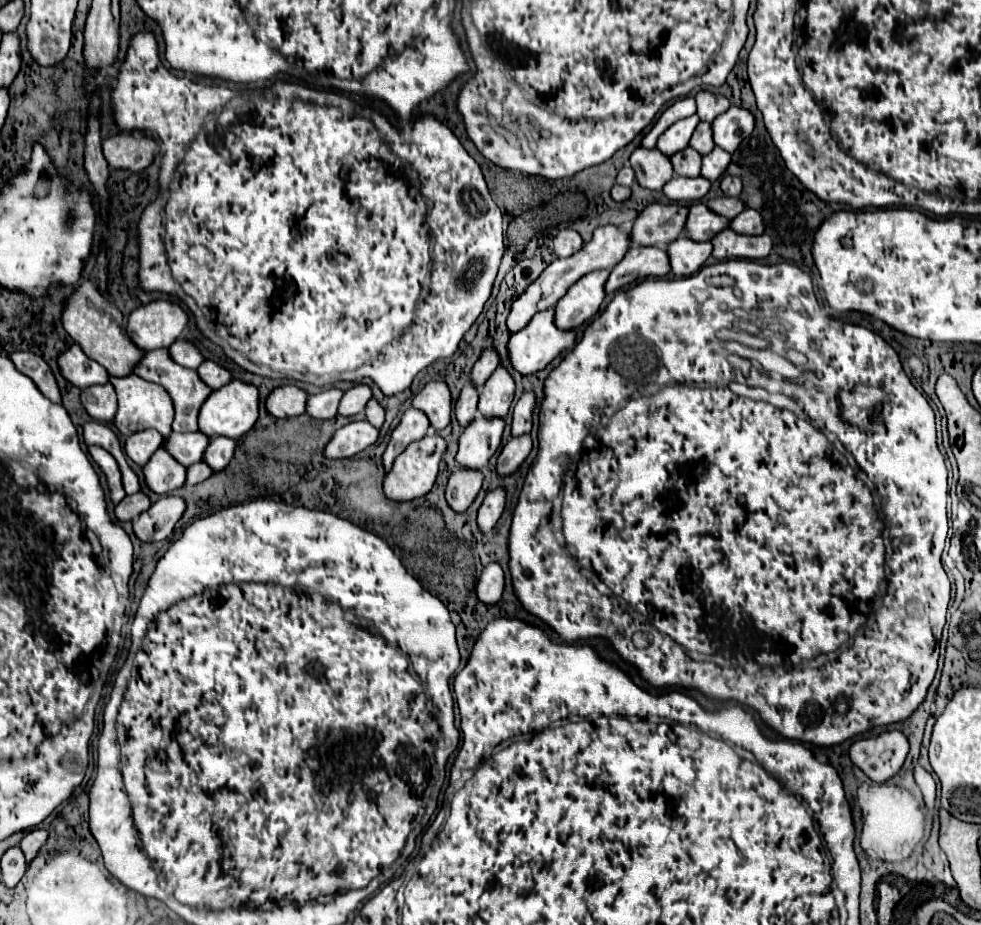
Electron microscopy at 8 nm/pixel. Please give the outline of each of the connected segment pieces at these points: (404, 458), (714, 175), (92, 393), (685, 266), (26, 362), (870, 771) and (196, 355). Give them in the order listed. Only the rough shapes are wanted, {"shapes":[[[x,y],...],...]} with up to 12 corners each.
{"shapes":[[[446,440],[412,442],[384,478],[394,502],[426,496]],[[714,148],[702,156],[700,176],[714,182],[726,172],[730,154]],[[88,386],[82,406],[98,422],[116,414],[114,386]],[[678,236],[666,246],[672,276],[698,272],[712,254],[710,242]],[[10,352],[8,358],[46,398],[60,402],[54,374],[32,352]],[[890,730],[850,746],[850,760],[872,782],[888,782],[908,756]],[[182,338],[168,350],[182,368],[196,370],[204,360],[198,348]]]}

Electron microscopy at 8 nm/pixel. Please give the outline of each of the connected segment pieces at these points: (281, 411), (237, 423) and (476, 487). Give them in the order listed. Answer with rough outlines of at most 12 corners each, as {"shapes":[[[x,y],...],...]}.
{"shapes":[[[294,384],[274,388],[266,410],[274,418],[304,414],[306,392]],[[240,380],[200,408],[208,438],[240,438],[258,418],[258,390]],[[460,470],[448,480],[446,502],[456,514],[470,508],[482,472]]]}

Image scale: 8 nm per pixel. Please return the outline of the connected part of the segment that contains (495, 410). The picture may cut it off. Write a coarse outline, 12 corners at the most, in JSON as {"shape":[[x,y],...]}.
{"shape":[[496,368],[480,390],[478,412],[504,418],[514,380]]}

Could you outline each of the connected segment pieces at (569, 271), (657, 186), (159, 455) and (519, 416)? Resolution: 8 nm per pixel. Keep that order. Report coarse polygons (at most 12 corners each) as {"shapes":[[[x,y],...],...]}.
{"shapes":[[[602,226],[554,260],[514,302],[508,334],[558,302],[582,274],[618,264],[630,236]],[[636,148],[630,166],[636,182],[662,190],[674,176],[660,150]],[[160,448],[144,466],[146,486],[168,494],[184,486],[186,468]],[[526,392],[514,406],[512,436],[528,434],[536,396]]]}

